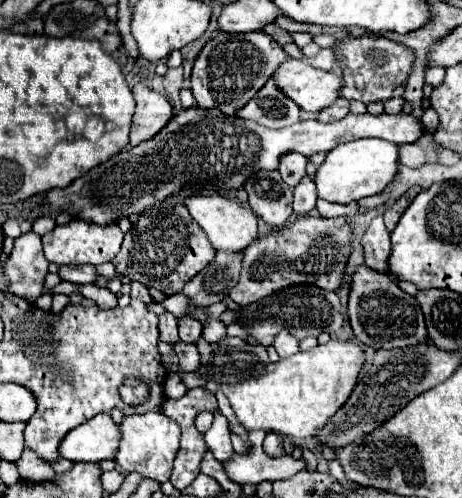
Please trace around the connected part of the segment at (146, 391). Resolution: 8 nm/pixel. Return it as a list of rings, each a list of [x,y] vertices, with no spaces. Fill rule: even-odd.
[[[128,378],[124,386],[120,386],[120,396],[128,406],[138,406],[144,404],[144,400],[150,396],[150,388],[140,378]]]

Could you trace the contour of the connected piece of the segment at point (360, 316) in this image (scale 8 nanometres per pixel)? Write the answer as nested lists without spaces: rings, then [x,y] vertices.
[[[360,266],[352,276],[352,290],[348,300],[348,314],[354,336],[374,350],[380,348],[404,348],[422,344],[426,340],[426,326],[422,310],[414,296],[400,290],[400,286],[386,274],[374,272],[368,266]]]

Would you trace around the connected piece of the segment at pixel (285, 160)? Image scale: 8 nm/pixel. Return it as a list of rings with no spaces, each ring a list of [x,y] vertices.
[[[290,152],[288,156],[282,156],[280,158],[280,168],[278,168],[278,172],[282,174],[282,180],[294,188],[300,182],[300,176],[306,174],[306,162],[308,160],[304,156],[296,154],[296,152]]]

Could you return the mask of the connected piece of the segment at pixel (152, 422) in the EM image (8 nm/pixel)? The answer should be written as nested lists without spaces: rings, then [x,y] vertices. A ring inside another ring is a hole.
[[[146,412],[146,414],[134,414],[134,416],[124,416],[122,424],[118,426],[122,432],[118,452],[114,456],[116,464],[124,472],[140,472],[142,476],[156,480],[156,482],[166,482],[172,472],[172,462],[178,452],[180,444],[180,428],[160,412]]]

